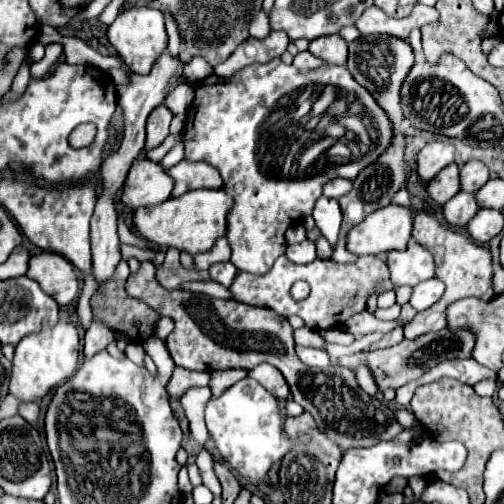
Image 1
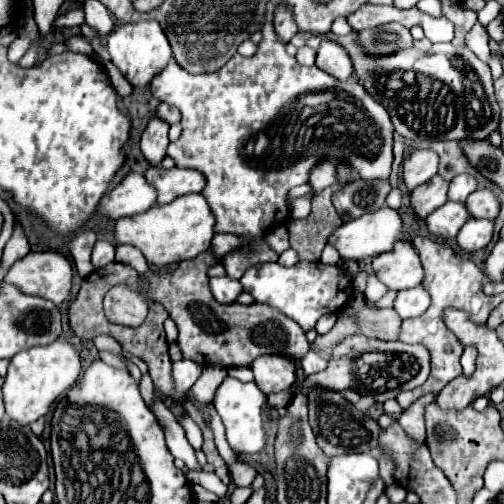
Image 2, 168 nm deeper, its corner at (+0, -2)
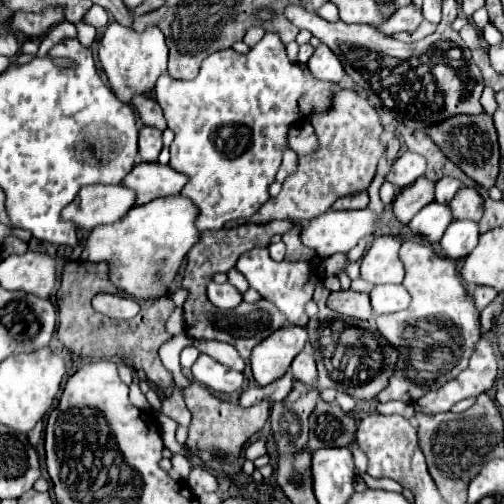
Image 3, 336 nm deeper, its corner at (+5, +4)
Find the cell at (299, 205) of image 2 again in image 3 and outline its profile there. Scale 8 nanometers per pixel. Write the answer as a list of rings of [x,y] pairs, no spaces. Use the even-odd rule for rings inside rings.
[[[285,149],[285,153],[283,153],[283,165],[280,166],[276,174],[276,180],[280,180],[282,183],[287,175],[295,171],[295,167],[297,167],[297,153],[293,149]]]

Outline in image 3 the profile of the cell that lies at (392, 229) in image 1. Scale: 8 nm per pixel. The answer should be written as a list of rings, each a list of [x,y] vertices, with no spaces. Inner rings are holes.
[[[329,209],[311,219],[301,229],[301,243],[317,251],[317,255],[333,255],[351,251],[361,237],[369,237],[377,229],[379,217],[369,209],[335,211]]]

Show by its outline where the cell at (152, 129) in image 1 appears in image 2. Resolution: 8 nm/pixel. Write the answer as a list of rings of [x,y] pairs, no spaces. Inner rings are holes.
[[[152,117],[142,133],[140,149],[150,165],[160,165],[160,161],[166,157],[168,147],[168,129],[170,125],[162,121],[160,117]]]

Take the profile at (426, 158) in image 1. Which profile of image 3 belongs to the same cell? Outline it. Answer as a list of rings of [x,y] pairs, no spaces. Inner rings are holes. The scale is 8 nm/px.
[[[407,151],[401,157],[397,157],[397,161],[391,165],[389,173],[385,175],[385,181],[403,189],[403,187],[411,185],[415,179],[419,179],[421,175],[425,175],[425,167],[427,165],[421,155]]]

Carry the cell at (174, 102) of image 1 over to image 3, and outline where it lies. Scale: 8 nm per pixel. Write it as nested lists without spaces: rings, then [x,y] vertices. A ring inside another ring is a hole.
[[[135,97],[133,99],[133,107],[137,109],[143,125],[151,125],[151,127],[157,127],[157,129],[165,129],[167,127],[165,117],[161,113],[161,107],[151,97]]]

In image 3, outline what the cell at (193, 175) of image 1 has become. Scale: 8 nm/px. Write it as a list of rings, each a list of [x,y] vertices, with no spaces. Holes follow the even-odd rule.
[[[139,163],[121,181],[121,185],[137,193],[135,205],[143,205],[159,197],[177,195],[185,183],[187,177],[183,173],[177,173],[169,165],[161,163]]]

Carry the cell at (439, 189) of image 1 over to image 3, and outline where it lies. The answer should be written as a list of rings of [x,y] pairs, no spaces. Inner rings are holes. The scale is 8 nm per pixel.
[[[419,177],[413,185],[399,191],[399,195],[393,201],[393,215],[397,221],[407,225],[415,213],[419,213],[425,205],[435,201],[433,197],[435,183],[427,177]]]

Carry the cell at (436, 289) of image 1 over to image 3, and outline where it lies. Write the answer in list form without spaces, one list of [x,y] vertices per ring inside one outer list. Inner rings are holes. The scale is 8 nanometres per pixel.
[[[377,285],[369,297],[375,315],[395,313],[409,305],[409,293],[403,285]]]

